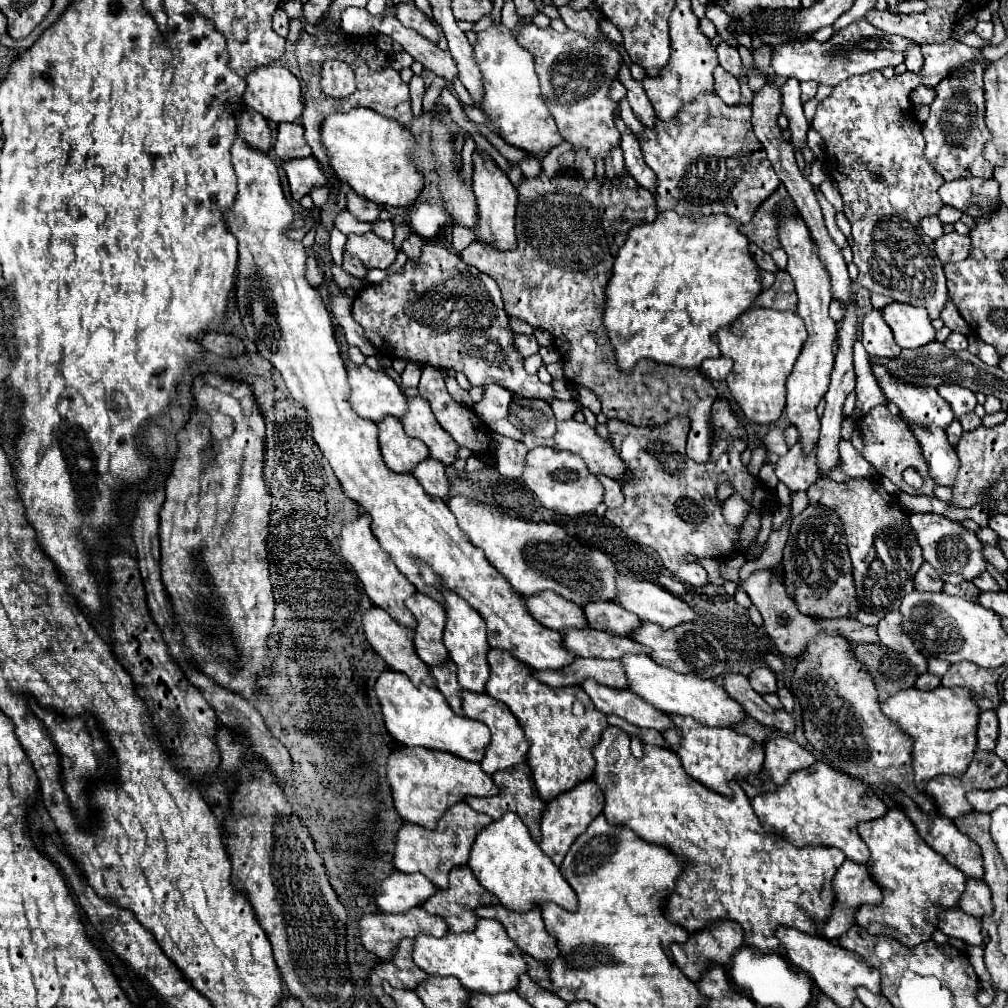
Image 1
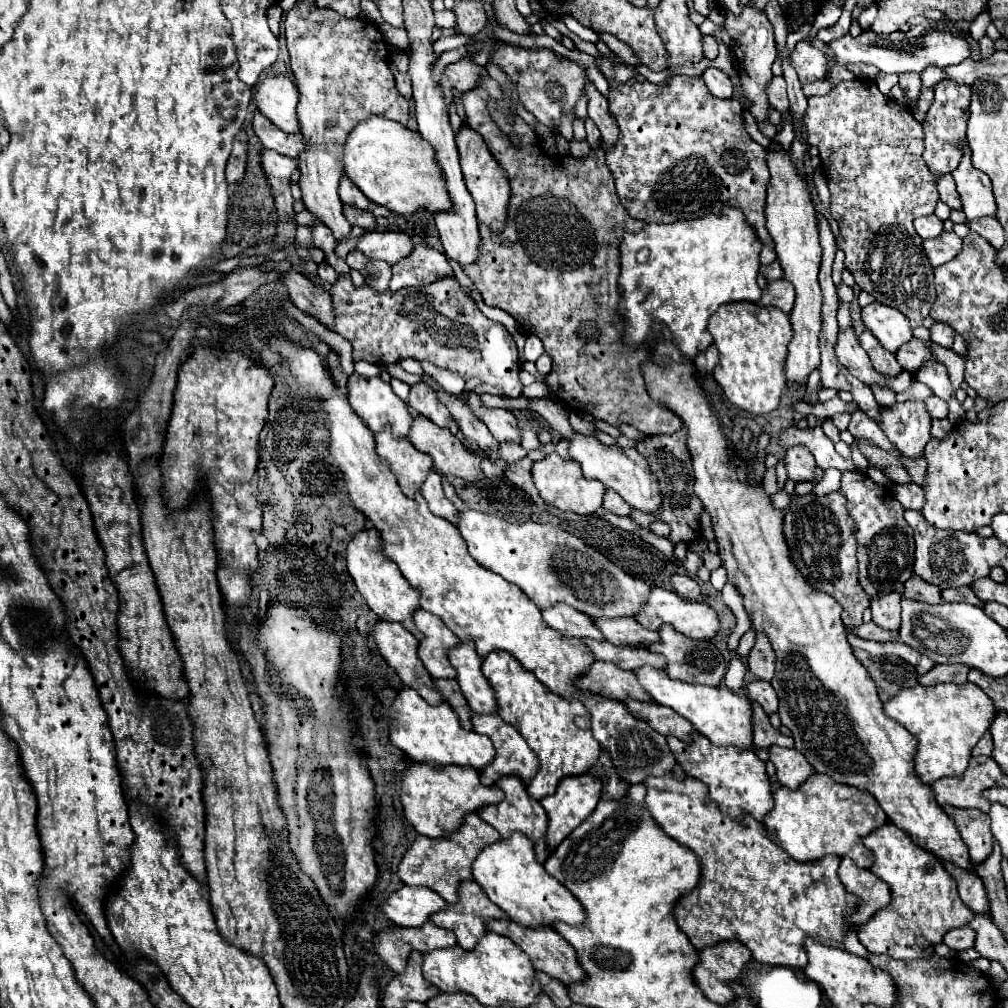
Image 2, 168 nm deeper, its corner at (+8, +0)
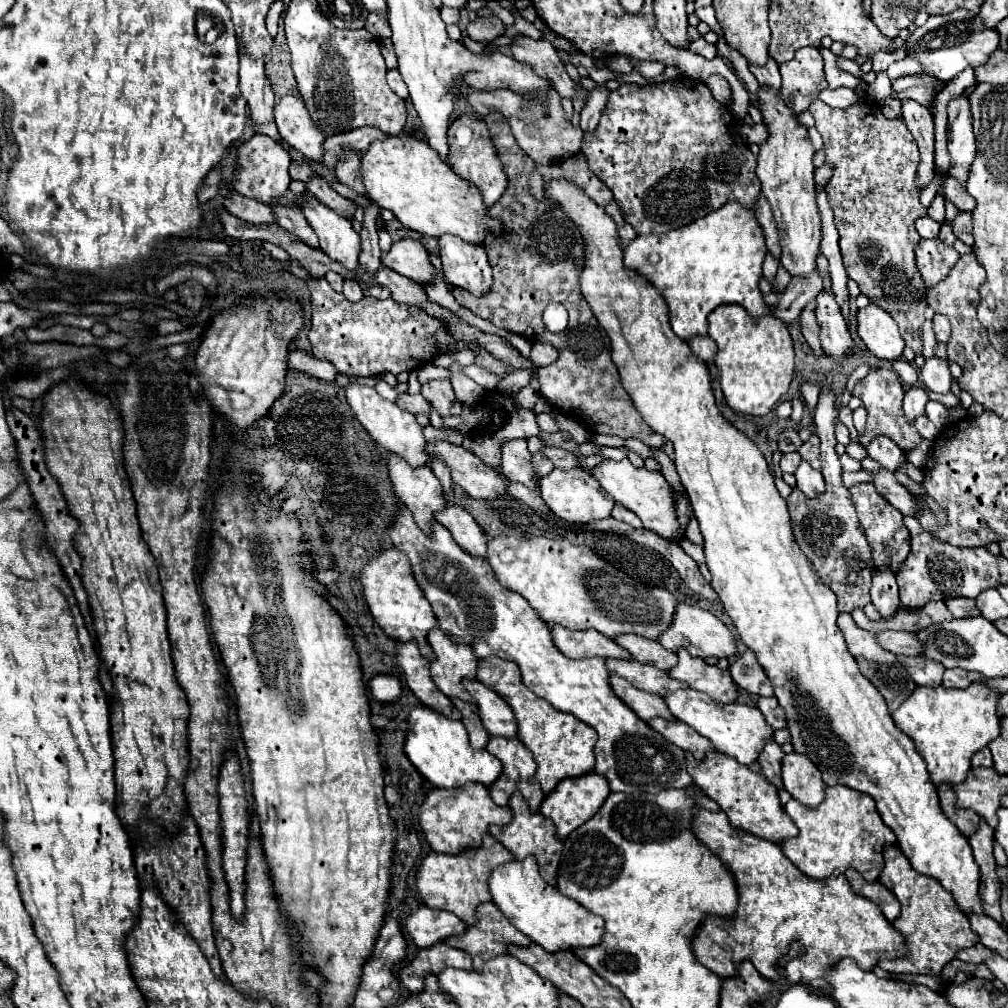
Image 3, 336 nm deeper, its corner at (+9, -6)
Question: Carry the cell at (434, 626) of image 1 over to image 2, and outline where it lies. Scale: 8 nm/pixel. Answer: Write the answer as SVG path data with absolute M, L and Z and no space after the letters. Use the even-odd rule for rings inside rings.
M417 609L413 613L413 623L423 633L423 639L419 641L417 655L431 673L433 679L439 677L455 677L455 669L451 667L447 659L447 651L457 645L455 633L441 621L441 617L435 617L427 613L425 609Z

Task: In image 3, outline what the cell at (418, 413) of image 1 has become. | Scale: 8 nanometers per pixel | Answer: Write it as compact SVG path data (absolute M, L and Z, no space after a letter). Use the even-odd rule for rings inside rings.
M434 441L426 445L428 455L438 455L452 471L452 481L458 483L474 499L498 499L506 495L508 479L500 467L490 467L472 451L452 445L448 441Z

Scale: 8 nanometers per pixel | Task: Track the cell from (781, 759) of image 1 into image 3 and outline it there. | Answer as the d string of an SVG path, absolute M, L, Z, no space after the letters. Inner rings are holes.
M798 753L784 755L782 781L786 791L796 801L808 807L816 807L824 799L826 783L822 781L822 773L806 755L798 755Z

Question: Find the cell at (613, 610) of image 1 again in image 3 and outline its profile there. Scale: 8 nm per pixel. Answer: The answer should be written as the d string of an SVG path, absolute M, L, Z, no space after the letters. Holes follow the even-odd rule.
M620 635L616 643L640 663L654 663L654 667L662 667L662 671L670 671L678 663L676 653L666 651L658 641L652 639L642 639L638 635Z

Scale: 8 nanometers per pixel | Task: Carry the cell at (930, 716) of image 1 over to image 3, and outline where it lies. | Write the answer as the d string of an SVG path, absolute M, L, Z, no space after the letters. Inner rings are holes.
M982 681L970 683L966 689L916 687L916 691L892 713L900 731L916 741L916 751L926 761L932 783L958 785L970 771L972 755L1000 735L1000 717L996 713L1000 691L990 689Z

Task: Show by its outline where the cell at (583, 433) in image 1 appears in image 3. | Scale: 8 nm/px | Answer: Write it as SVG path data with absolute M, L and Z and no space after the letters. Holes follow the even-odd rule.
M628 459L622 461L602 461L600 465L594 467L592 473L604 491L608 491L616 503L624 505L626 509L634 511L646 529L654 531L656 535L668 539L668 541L682 541L684 539L684 529L678 525L678 517L676 517L676 501L674 501L674 491L672 487L666 483L666 479L662 477L662 473L656 471L648 471L648 469L636 469Z

